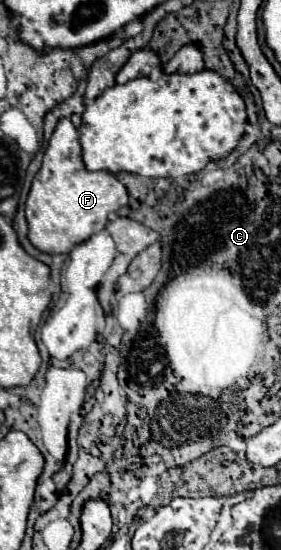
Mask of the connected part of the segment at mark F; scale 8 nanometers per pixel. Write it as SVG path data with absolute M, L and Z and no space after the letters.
M60 119L44 153L42 169L32 181L26 201L30 241L44 253L68 253L74 245L100 233L108 215L128 205L128 189L110 171L88 171L82 161L82 145L70 119Z

